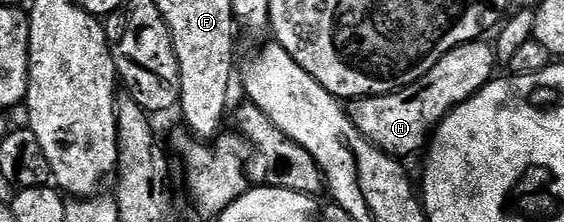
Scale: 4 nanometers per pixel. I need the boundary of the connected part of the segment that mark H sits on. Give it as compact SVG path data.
M481 39L454 47L454 51L442 55L442 59L438 59L438 63L434 63L432 70L426 75L422 75L422 79L418 79L394 93L353 100L350 105L352 122L362 131L364 137L375 143L381 151L390 153L397 159L405 159L404 157L418 152L420 148L421 152L429 144L436 126L448 116L451 109L461 105L463 101L470 100L483 85L493 80L495 73L492 72L498 69L496 50L489 42L488 45L486 42L487 40Z

